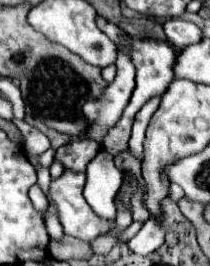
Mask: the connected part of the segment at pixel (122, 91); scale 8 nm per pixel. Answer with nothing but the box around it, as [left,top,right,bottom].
[83,52,135,146]

